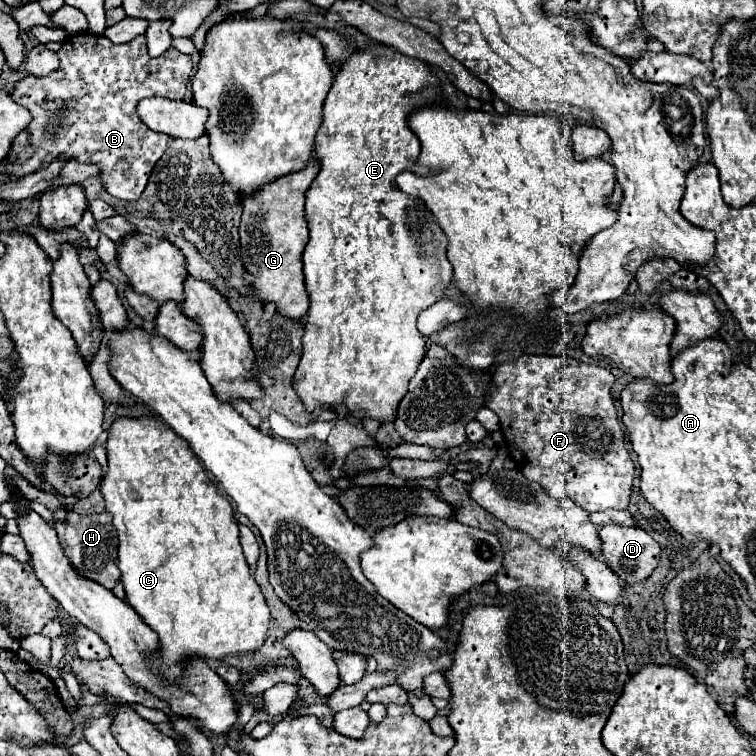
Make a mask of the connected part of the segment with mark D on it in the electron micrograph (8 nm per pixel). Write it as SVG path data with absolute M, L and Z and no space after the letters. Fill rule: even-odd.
M607 524L599 530L599 536L603 540L603 556L605 562L609 562L609 568L615 568L617 576L625 580L625 584L635 584L645 580L653 568L659 562L661 546L651 538L651 534L637 526L619 526L619 524Z

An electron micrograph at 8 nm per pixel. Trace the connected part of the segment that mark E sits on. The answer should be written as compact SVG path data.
M375 46L369 50L359 50L353 52L341 66L339 74L335 76L335 82L327 94L327 100L323 104L323 122L317 130L315 136L315 158L321 164L321 170L317 174L317 178L313 180L311 188L307 190L307 204L305 204L305 220L307 220L307 228L309 228L309 242L303 250L303 272L305 272L305 288L309 294L309 302L311 302L311 310L305 316L305 334L301 338L303 342L303 356L301 362L297 366L297 372L293 376L293 388L297 392L297 396L301 398L301 402L305 404L305 410L313 412L313 408L329 408L335 410L337 406L345 406L349 412L349 416L363 420L363 418L375 418L379 422L391 422L397 416L397 406L401 402L401 398L407 392L407 384L413 378L413 374L417 372L423 356L425 356L425 336L417 330L417 316L429 308L431 304L435 304L437 300L443 298L447 286L453 280L453 268L449 264L447 258L447 236L441 230L441 226L435 224L421 224L427 220L427 208L425 204L421 204L417 198L403 194L397 184L395 178L399 172L403 170L413 170L417 174L429 174L427 168L417 166L417 156L419 156L419 138L413 134L413 130L407 126L407 116L411 110L415 110L417 106L423 104L423 98L419 96L419 92L427 92L427 100L435 102L441 100L439 94L439 80L437 76L423 64L417 62L415 58L409 58L401 52L397 52L391 46Z

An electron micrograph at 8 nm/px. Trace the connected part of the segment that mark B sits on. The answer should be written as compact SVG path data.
M91 32L67 36L57 54L61 66L55 72L45 78L25 76L13 86L11 98L25 106L33 120L15 136L7 158L1 162L3 174L21 178L57 158L95 162L101 166L101 180L111 196L137 200L171 138L149 130L139 120L135 106L147 96L183 100L193 72L191 56L171 48L171 60L155 60L147 52L143 34L125 44L113 44L107 36Z

